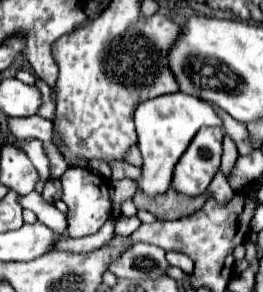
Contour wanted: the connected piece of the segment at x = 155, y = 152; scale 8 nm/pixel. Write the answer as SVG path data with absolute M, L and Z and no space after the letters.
M170 93L170 95L160 95L142 101L136 109L136 131L138 131L138 147L142 151L144 163L142 163L142 175L136 181L136 189L148 197L156 197L168 191L174 165L188 149L194 135L208 125L222 127L220 115L214 111L210 103L204 103L192 95Z

